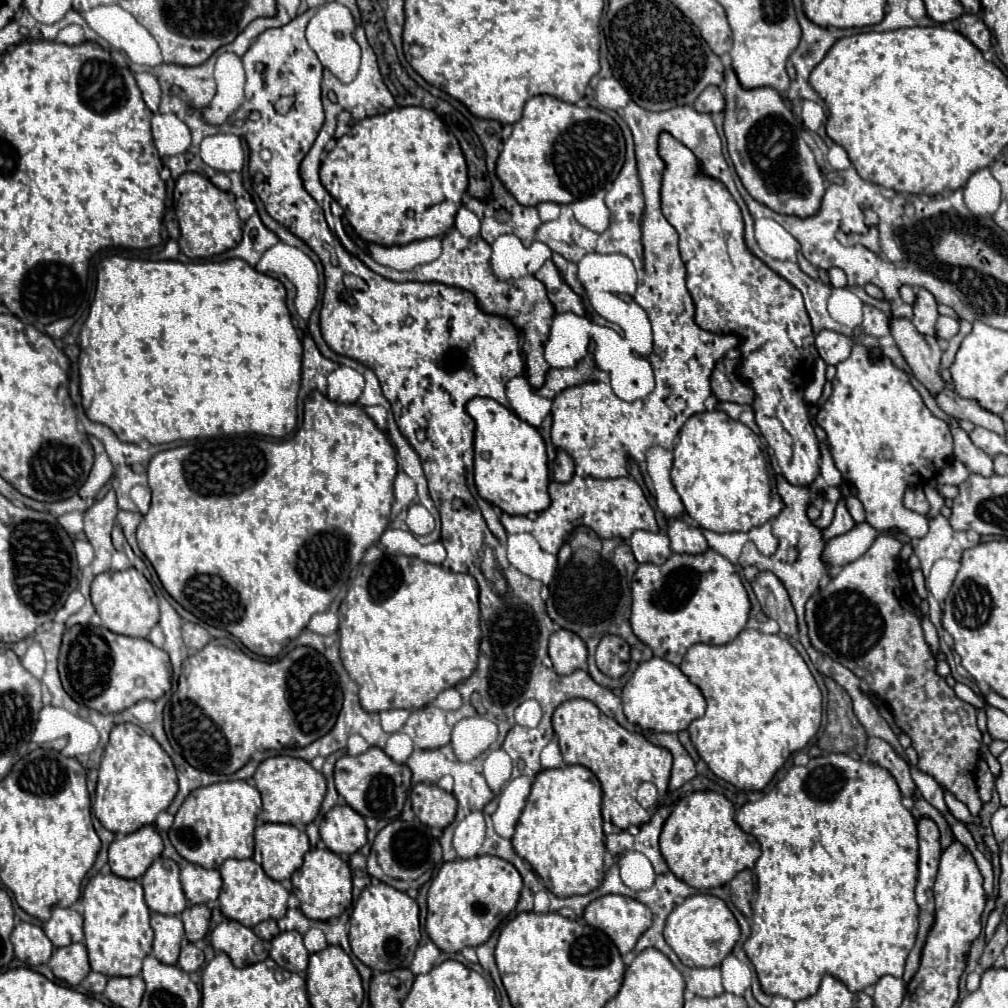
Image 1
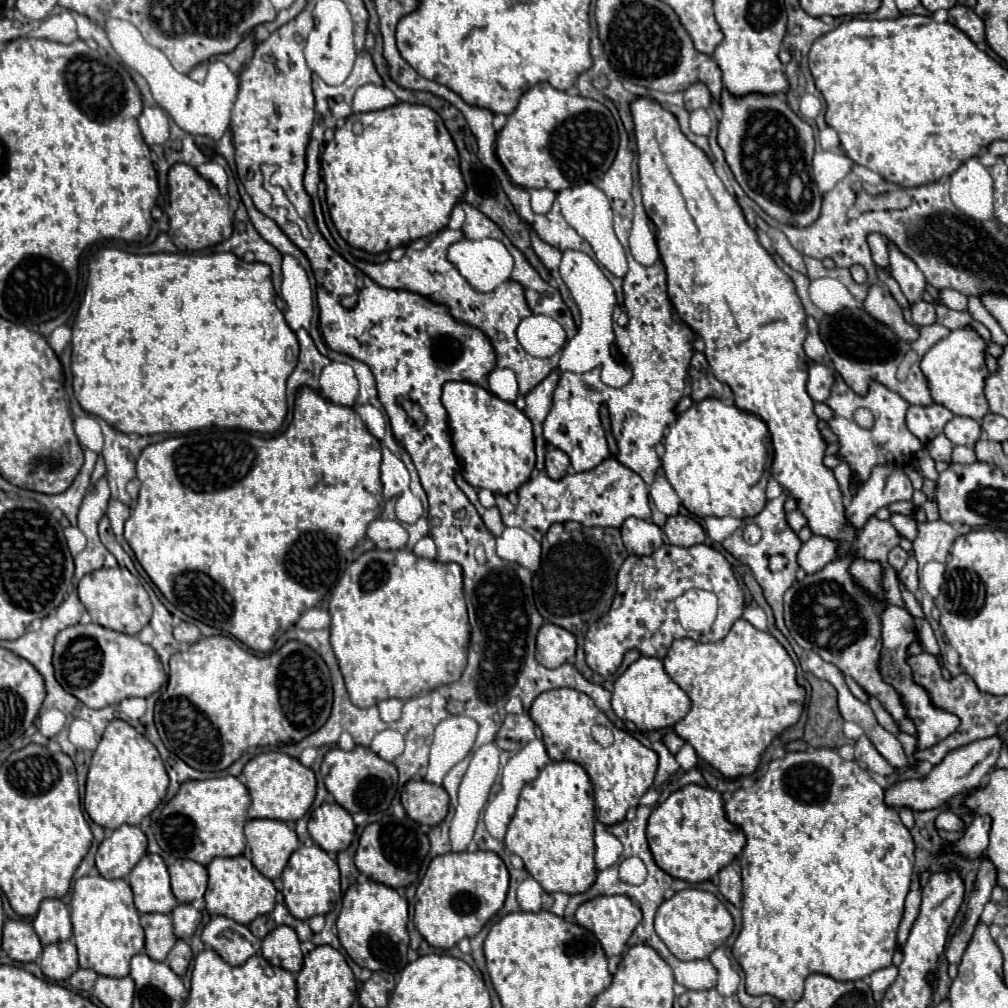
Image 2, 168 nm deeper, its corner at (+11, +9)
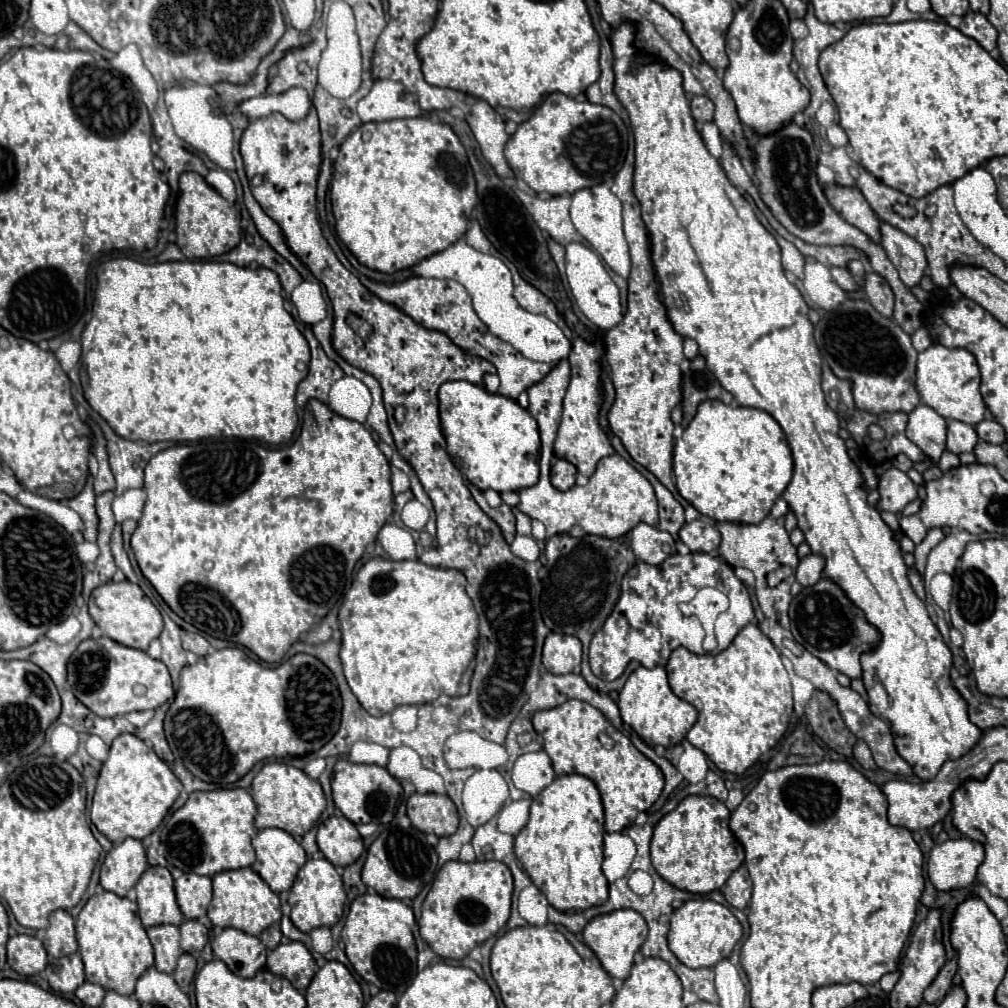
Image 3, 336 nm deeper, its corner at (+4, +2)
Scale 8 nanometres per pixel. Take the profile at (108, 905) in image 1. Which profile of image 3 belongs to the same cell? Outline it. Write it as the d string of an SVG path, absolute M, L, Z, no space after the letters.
M104 890L90 896L76 918L76 940L86 968L86 980L100 984L104 990L132 994L138 976L154 966L154 950L136 916L136 902L120 898L114 892Z

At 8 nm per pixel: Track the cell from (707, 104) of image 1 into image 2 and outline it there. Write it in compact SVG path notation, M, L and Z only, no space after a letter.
M693 83L685 91L685 109L695 111L695 109L707 109L711 105L711 93L703 83Z

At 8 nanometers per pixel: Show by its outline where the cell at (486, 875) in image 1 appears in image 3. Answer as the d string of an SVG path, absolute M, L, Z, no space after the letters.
M498 860L486 862L446 862L422 904L420 936L428 946L442 958L462 960L470 952L474 960L482 960L480 946L492 934L496 934L510 918L510 898L512 898L514 878L506 864Z

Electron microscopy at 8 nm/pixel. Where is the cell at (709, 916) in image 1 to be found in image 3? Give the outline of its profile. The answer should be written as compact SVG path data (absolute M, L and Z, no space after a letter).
M706 898L688 900L682 908L674 910L670 918L668 946L676 958L688 968L712 968L722 958L728 958L736 942L742 938L742 926L736 916L722 904L716 904Z

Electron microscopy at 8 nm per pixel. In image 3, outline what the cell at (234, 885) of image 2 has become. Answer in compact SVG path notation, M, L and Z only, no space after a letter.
M238 868L238 870L224 870L212 876L214 882L214 898L208 908L208 918L218 928L238 928L246 934L260 936L262 930L268 926L280 922L280 898L276 892L270 890L270 886L250 868Z

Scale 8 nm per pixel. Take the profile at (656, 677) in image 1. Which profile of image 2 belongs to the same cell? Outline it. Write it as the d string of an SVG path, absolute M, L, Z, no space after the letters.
M639 657L631 663L625 673L615 681L613 711L623 721L633 721L641 731L669 729L679 723L691 709L691 699L687 693L665 673L663 663L655 657Z

